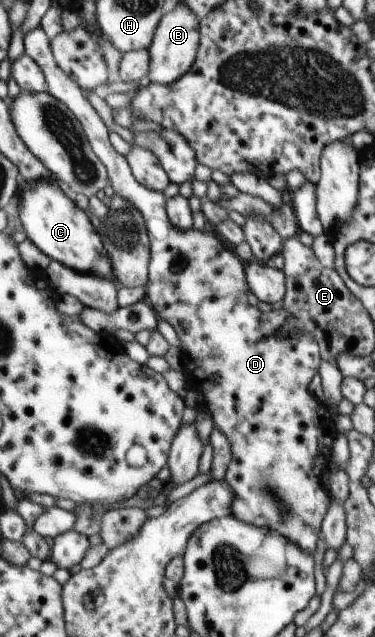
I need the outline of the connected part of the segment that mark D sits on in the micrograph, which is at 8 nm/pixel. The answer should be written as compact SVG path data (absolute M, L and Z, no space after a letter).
M40 25L28 32L25 37L26 52L33 56L45 68L49 79L49 92L62 99L76 113L86 128L86 134L92 142L96 154L108 167L114 194L124 196L134 202L138 210L146 216L150 236L153 240L153 264L151 265L150 284L147 299L155 306L158 316L166 320L180 338L182 358L181 372L188 384L196 392L202 392L205 410L212 416L213 428L218 428L232 448L232 460L228 464L224 482L234 490L234 518L241 519L254 526L276 530L285 535L290 542L302 546L312 554L321 537L322 518L328 510L330 498L322 488L322 472L328 468L334 433L331 431L328 406L310 392L308 384L320 372L321 350L314 334L292 334L281 338L282 326L290 314L286 310L260 312L250 306L246 292L248 286L244 280L244 266L238 256L226 248L212 229L202 232L196 228L178 230L169 218L168 200L163 192L144 186L134 174L127 156L120 154L112 140L110 130L98 110L88 100L84 88L72 80L60 68L52 48L52 39Z

